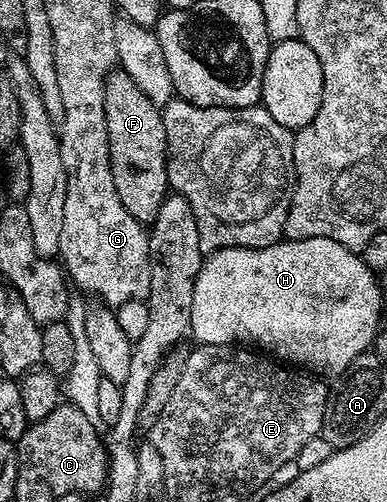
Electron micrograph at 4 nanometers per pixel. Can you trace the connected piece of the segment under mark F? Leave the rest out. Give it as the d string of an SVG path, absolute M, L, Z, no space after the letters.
M114 71L105 81L105 114L115 191L119 191L123 207L135 215L140 225L152 226L155 215L159 215L159 207L170 192L165 166L167 131L163 127L161 109L139 91L131 75Z

